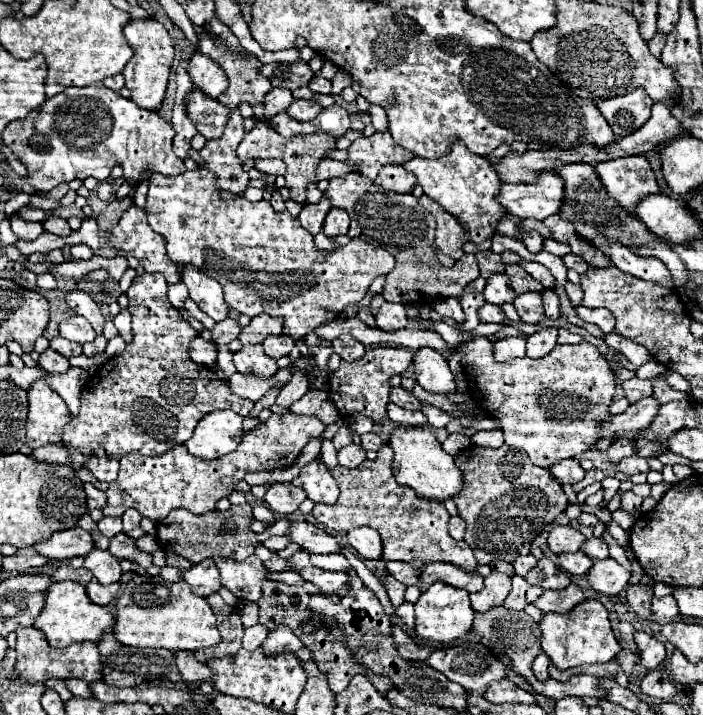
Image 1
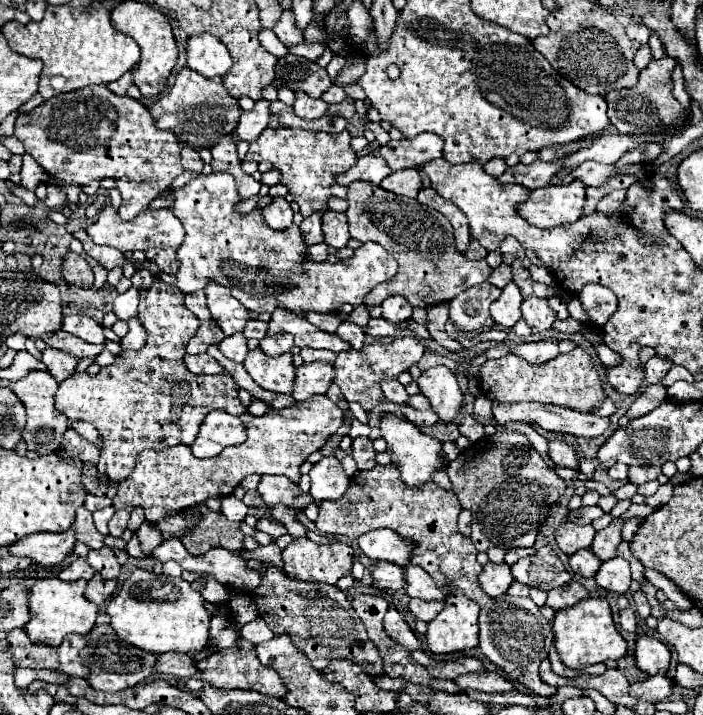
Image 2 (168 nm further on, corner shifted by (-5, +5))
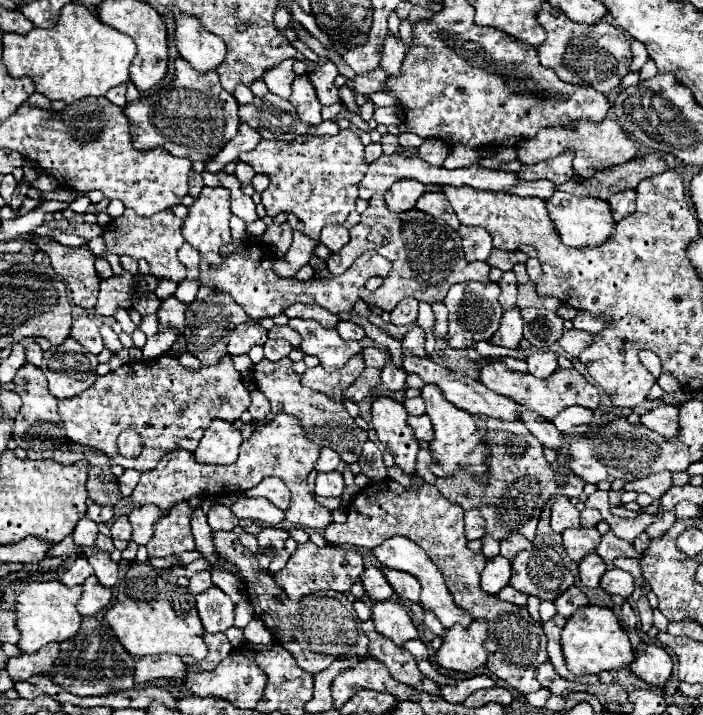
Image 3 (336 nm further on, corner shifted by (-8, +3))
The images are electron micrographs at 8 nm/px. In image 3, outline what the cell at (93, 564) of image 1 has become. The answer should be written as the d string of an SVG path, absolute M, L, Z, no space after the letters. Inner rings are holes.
M96 551L88 557L98 581L104 585L104 587L114 587L114 583L118 581L118 563L114 563L110 559L108 553L104 551Z

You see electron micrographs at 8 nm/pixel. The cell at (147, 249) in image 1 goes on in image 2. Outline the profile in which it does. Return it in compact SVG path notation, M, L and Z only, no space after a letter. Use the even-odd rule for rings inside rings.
M107 203L97 221L93 225L87 227L87 235L91 235L93 243L97 245L109 245L109 247L115 247L119 249L121 253L125 251L143 251L145 257L149 261L153 261L163 273L171 273L175 275L177 269L179 269L179 261L177 261L177 249L181 247L181 241L185 239L185 231L183 231L183 225L181 221L167 209L147 209L147 211L141 211L133 221L121 221L117 209Z

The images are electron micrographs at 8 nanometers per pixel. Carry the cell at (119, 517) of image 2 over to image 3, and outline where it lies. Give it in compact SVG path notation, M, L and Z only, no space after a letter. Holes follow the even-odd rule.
M120 515L114 523L112 523L112 539L124 539L124 541L130 541L130 521L126 515Z

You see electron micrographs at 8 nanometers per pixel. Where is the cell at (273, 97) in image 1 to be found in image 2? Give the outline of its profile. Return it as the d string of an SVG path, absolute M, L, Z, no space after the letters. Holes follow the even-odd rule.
M259 99L251 111L241 115L237 129L233 131L233 137L235 141L253 143L267 127L267 123L269 123L269 101Z

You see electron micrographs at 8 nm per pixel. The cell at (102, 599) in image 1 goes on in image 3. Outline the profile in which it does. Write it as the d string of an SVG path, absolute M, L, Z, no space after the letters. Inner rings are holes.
M90 575L84 581L84 593L78 601L78 611L80 615L96 615L100 609L108 607L112 601L112 589L104 587L98 583L98 579L94 575Z

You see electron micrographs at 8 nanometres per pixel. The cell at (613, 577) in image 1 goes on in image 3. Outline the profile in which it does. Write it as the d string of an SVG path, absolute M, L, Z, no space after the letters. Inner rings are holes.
M618 567L608 569L602 579L600 579L600 587L610 593L610 595L622 595L622 597L630 597L634 591L634 577L628 571L622 571Z

